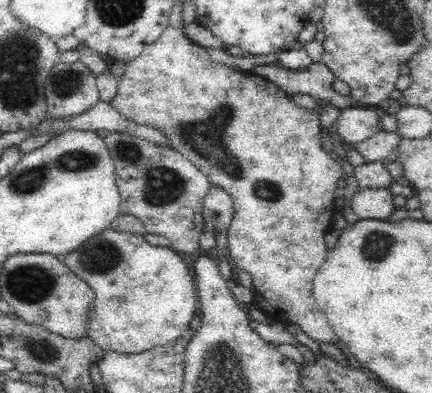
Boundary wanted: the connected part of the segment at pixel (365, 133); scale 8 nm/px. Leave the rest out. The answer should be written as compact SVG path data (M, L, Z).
M362 107L340 110L335 125L338 134L349 144L368 140L381 130L381 122L375 112Z

